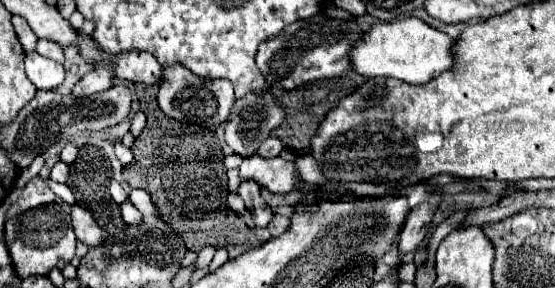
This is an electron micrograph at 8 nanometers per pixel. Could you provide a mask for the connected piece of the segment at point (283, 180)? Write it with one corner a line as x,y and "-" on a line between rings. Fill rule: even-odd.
251,155
243,159
239,175
243,181
245,179
257,181
261,187
267,187
271,193
289,193
299,185
295,181
295,163
283,161
281,157
265,161
259,155

